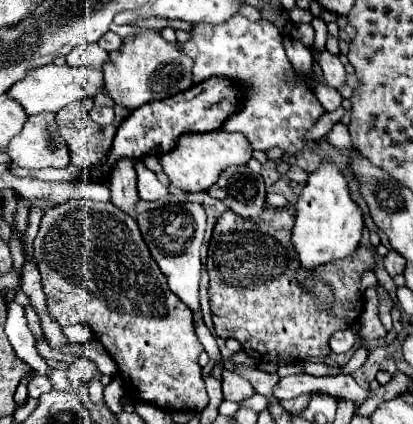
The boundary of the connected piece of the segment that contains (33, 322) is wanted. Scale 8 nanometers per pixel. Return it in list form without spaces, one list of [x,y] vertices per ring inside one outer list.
[[[28,305],[24,311],[26,311],[26,317],[28,317],[28,327],[30,327],[30,331],[34,333],[34,337],[36,337],[36,339],[44,337],[44,333],[42,333],[42,327],[40,327],[40,319],[38,319],[38,315],[34,313],[34,309]]]

